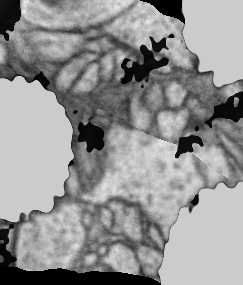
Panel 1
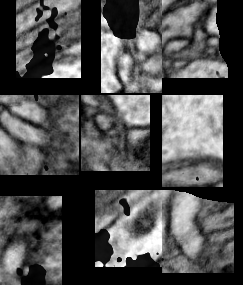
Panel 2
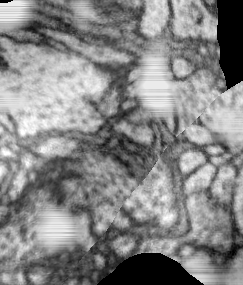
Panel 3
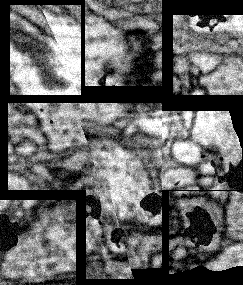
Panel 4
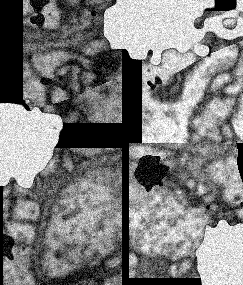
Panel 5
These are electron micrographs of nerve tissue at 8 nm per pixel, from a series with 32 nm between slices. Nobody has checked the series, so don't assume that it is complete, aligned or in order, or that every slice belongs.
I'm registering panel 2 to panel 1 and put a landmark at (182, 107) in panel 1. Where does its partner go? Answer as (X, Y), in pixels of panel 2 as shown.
(160, 31)

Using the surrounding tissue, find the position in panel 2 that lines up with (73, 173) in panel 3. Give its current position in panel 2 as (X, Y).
(24, 215)

